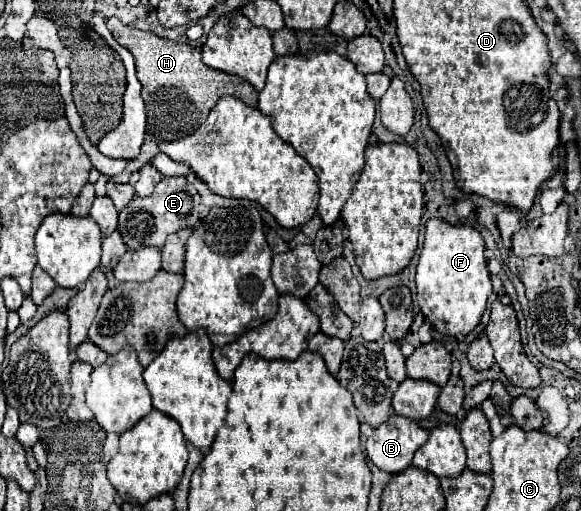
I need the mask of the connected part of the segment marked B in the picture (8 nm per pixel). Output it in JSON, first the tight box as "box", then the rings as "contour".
{"box":[365,415,427,475],"contour":[[[391,415],[383,425],[375,427],[365,443],[369,459],[387,473],[395,475],[407,469],[413,461],[415,451],[427,441],[427,431],[415,421]]]}

